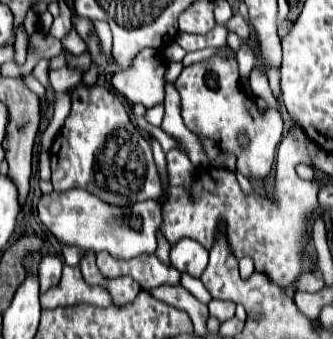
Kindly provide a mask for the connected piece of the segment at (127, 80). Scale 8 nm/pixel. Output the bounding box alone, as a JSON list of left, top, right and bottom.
[113,47,165,107]

